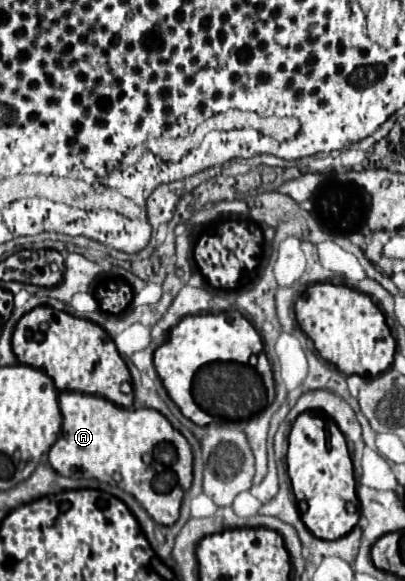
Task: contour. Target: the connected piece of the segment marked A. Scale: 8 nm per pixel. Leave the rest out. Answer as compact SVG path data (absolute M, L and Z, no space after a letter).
M62 391L61 437L49 449L49 465L71 479L97 479L133 495L159 525L173 525L185 491L193 481L193 455L187 439L155 409L123 409L111 401Z

